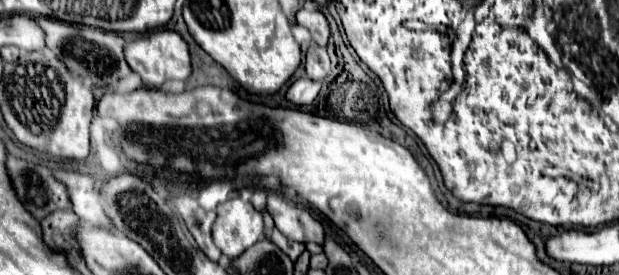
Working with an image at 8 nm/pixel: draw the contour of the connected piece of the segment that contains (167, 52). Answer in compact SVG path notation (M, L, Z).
M160 30L160 32L148 34L148 36L142 36L130 44L126 44L124 54L126 54L130 68L136 74L140 74L140 78L146 86L160 88L168 80L188 80L192 74L188 44L184 42L184 38L178 32L172 32L172 30Z

